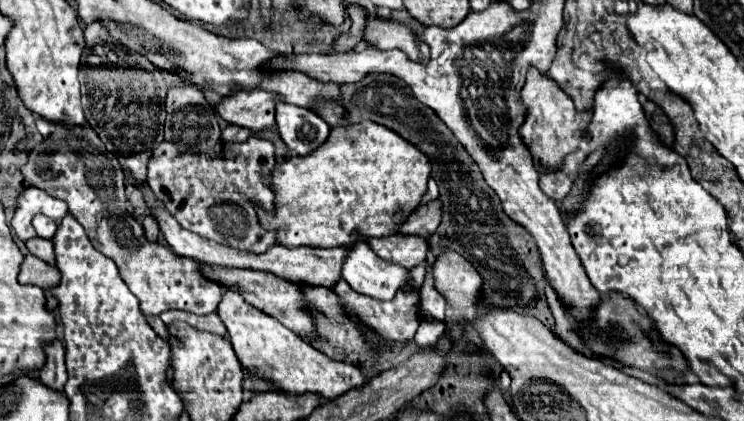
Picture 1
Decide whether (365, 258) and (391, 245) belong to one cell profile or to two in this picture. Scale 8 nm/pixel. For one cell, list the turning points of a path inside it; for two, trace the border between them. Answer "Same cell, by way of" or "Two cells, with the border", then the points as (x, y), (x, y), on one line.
Two cells, with the border (366, 239), (368, 246), (382, 260), (388, 261), (389, 263), (396, 263), (399, 264), (401, 267), (410, 269)

